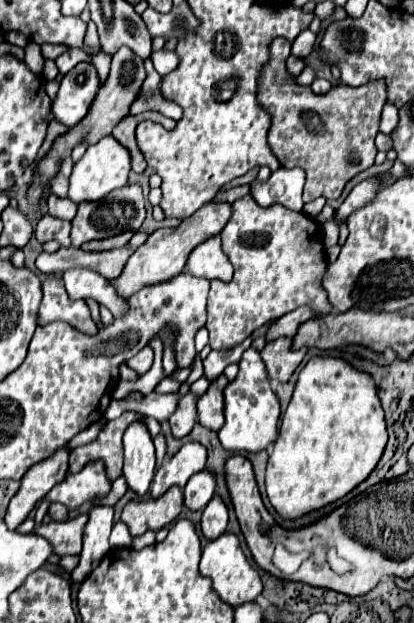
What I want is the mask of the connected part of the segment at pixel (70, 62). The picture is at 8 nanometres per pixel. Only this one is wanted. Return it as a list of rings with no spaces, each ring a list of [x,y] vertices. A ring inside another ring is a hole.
[[[76,50],[76,54],[64,52],[64,54],[60,54],[60,56],[56,58],[56,66],[58,66],[60,74],[66,74],[66,72],[68,72],[70,68],[74,68],[78,62],[91,62],[90,56],[84,54],[82,50]]]

